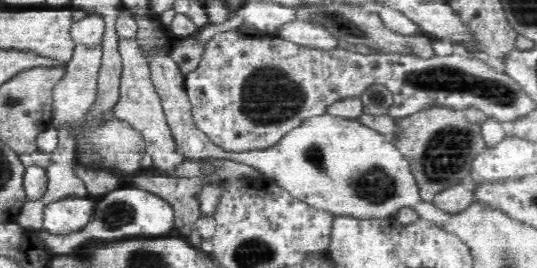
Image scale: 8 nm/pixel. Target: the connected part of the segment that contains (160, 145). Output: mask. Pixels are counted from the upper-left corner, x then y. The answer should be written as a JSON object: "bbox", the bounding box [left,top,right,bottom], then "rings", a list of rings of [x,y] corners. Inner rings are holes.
{"bbox":[112,39,185,174],"rings":[[[136,39],[133,41],[119,41],[119,53],[122,60],[122,73],[120,78],[120,97],[112,108],[115,118],[127,121],[133,129],[139,131],[145,139],[145,155],[150,161],[150,167],[155,171],[173,174],[175,168],[185,163],[185,156],[179,153],[175,138],[171,134],[161,97],[155,90],[150,77],[148,62],[142,54]]]}

